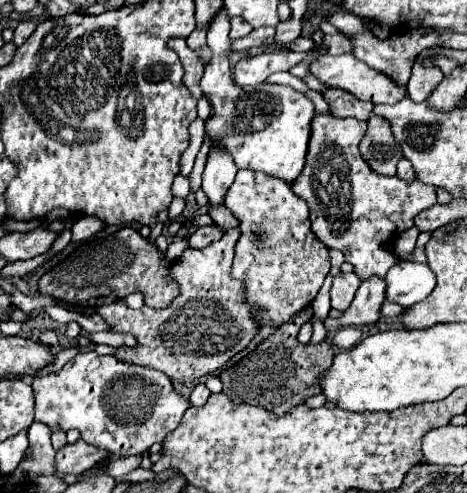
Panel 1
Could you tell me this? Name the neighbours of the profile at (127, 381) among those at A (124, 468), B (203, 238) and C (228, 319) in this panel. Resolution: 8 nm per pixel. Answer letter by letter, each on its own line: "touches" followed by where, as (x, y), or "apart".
A: touches (126, 457)
B: apart
C: touches (143, 366)

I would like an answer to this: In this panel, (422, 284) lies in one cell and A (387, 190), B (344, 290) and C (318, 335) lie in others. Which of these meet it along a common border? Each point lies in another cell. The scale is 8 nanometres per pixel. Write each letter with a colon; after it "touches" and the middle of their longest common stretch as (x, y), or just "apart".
A: touches (390, 268)
B: apart
C: apart

